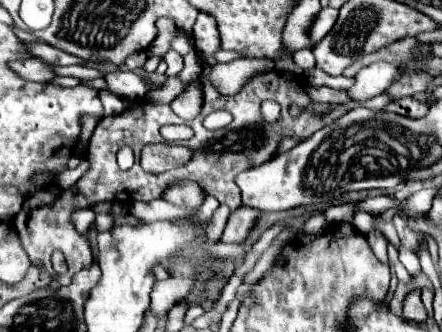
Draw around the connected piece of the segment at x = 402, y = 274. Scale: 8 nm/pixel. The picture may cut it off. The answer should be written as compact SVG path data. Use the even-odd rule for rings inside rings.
M389 245L389 263L396 274L397 279L401 282L408 282L410 275L400 260L397 259L397 249L395 249L393 245Z

